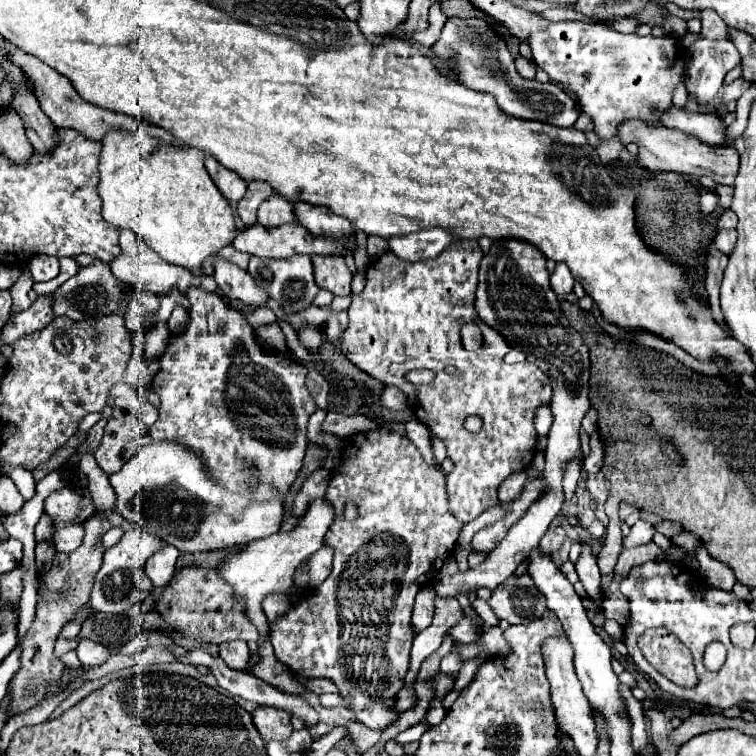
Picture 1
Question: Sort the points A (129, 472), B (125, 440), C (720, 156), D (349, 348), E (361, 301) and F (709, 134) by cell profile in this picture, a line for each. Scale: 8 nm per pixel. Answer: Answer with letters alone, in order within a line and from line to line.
A
B
C
D E
F

